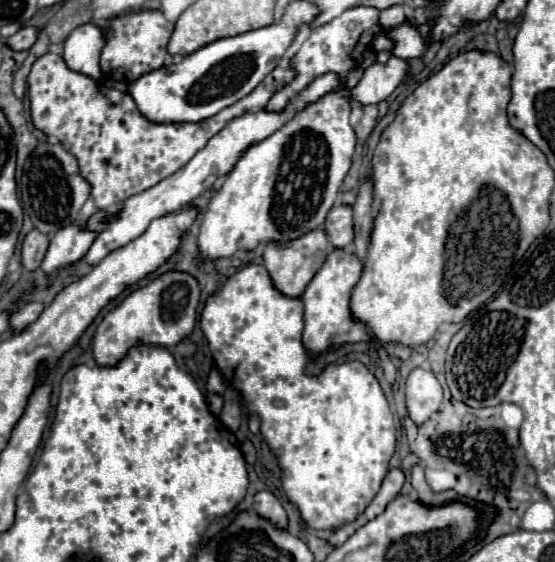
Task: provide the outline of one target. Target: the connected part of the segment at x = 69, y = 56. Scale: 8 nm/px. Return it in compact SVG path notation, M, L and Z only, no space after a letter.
M93 23L81 25L65 41L63 59L69 65L69 69L99 79L101 77L99 53L103 45L105 45L105 37L99 25Z

